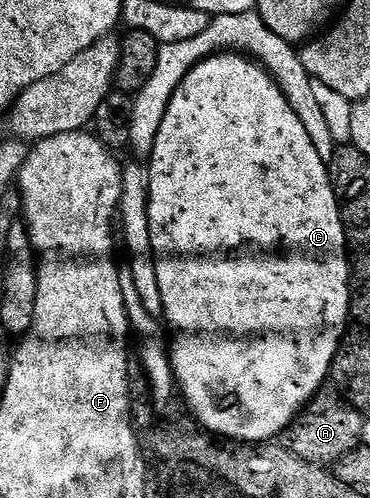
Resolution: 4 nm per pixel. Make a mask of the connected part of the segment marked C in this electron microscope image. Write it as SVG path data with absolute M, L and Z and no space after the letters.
M219 53L207 59L201 59L184 77L184 81L180 81L176 93L172 93L172 97L168 101L168 109L164 113L164 121L160 121L160 133L156 133L154 151L148 156L148 166L150 169L148 229L152 233L152 253L154 254L154 264L156 265L156 281L160 281L162 315L168 324L170 360L172 361L172 369L178 382L181 398L183 400L186 398L186 403L190 406L189 414L198 424L207 428L211 435L223 441L232 437L233 442L236 443L269 444L281 436L282 432L293 423L294 418L301 413L303 407L313 399L314 394L322 390L324 384L330 379L330 366L336 357L336 349L340 345L342 335L346 331L346 325L350 317L350 306L346 303L346 271L350 267L350 260L346 250L346 233L348 228L340 217L336 193L330 180L332 174L331 168L326 168L329 167L327 160L322 159L316 149L316 145L312 145L312 141L304 129L304 124L300 122L300 117L296 117L296 113L292 109L288 97L284 97L284 93L277 81L267 73L261 63L241 53Z

